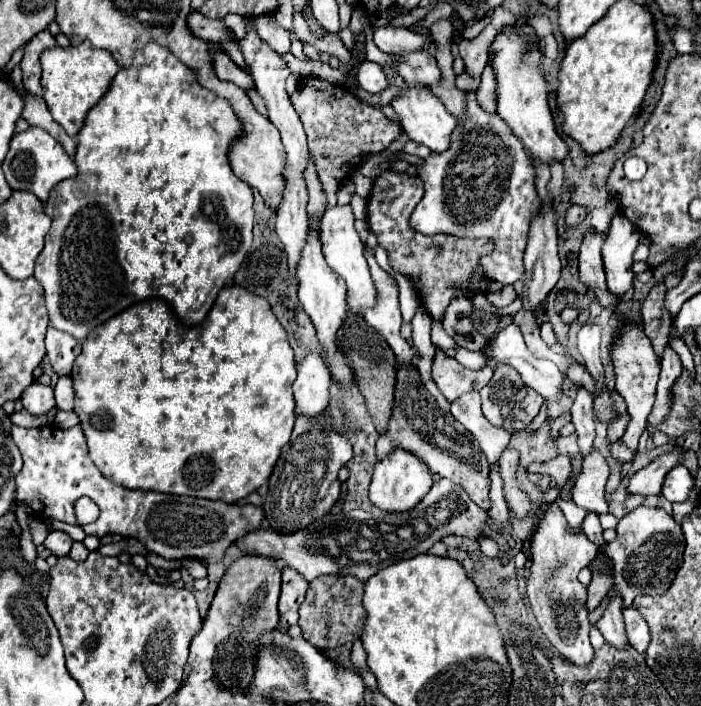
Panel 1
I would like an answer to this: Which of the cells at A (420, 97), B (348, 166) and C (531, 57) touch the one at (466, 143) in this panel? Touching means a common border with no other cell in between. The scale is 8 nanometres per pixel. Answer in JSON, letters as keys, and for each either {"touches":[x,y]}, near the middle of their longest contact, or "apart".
{"A":{"touches":[450,140]},"B":"apart","C":{"touches":[515,135]}}

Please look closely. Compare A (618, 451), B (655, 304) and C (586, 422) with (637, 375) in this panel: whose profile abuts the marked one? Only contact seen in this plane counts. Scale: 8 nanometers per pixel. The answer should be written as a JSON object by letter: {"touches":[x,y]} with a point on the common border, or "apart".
{"A":{"touches":[627,447]},"B":{"touches":[650,342]},"C":"apart"}

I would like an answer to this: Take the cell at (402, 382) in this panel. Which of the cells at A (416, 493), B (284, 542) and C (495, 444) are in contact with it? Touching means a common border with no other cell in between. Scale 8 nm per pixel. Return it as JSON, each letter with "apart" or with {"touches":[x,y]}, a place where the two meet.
{"A":{"touches":[413,455]},"B":{"touches":[466,493]},"C":{"touches":[473,437]}}

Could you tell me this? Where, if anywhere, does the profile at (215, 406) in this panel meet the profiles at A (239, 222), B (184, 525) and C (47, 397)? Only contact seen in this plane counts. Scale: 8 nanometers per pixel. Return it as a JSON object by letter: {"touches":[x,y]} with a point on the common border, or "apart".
{"A":{"touches":[170,308]},"B":{"touches":[142,489]},"C":"apart"}

